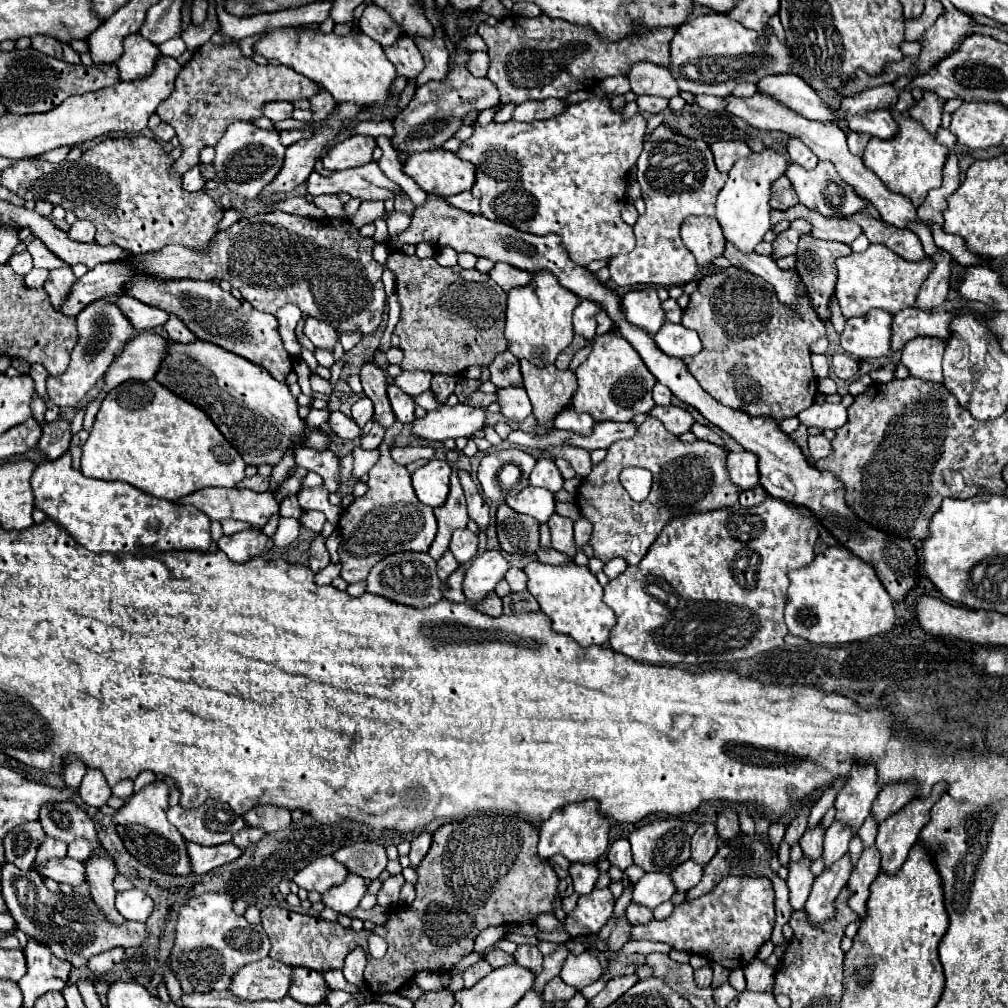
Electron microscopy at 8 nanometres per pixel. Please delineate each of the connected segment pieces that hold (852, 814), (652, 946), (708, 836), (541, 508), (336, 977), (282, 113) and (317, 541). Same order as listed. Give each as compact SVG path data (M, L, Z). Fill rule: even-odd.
M852 764L852 774L848 774L848 782L842 784L836 796L836 820L850 826L856 834L864 818L870 814L872 802L876 800L878 792L880 784L876 778L876 768Z
M636 940L636 942L628 942L624 944L620 950L618 950L618 956L622 954L634 954L634 952L640 952L640 954L652 954L652 952L662 952L662 954L668 954L672 948L668 944L660 944L660 942L648 942L648 940Z
M702 824L692 836L692 860L698 864L706 864L718 850L718 830L714 824Z
M526 486L516 496L508 496L506 504L520 514L528 514L528 516L536 518L542 524L542 522L548 522L548 518L554 514L556 502L554 502L554 494L550 490Z
M329 970L324 972L327 986L332 990L351 991L352 986L345 980L342 970Z
M270 102L268 106L264 106L264 116L270 120L284 120L290 118L294 106L290 102Z
M316 536L310 544L310 550L308 550L308 568L312 572L320 572L328 564L330 564L330 558L328 558L328 550L324 546L324 538Z

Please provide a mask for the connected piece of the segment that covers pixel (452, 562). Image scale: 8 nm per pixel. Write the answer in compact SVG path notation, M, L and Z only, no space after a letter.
M446 552L446 554L438 560L438 576L440 576L440 580L446 582L448 576L450 576L458 566L460 566L460 564L456 562L456 558L454 558L450 552Z

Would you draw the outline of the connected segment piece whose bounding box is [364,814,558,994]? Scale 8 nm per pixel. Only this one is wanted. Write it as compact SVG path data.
M468 816L460 822L450 822L440 826L434 832L432 846L420 866L416 882L416 898L410 906L394 906L388 910L388 920L382 926L376 926L374 932L386 938L388 952L384 958L368 958L364 978L372 992L398 992L404 988L416 972L428 970L436 974L450 972L464 956L472 952L474 938L488 926L502 924L532 924L538 914L552 912L554 894L558 888L558 876L552 870L550 862L540 862L536 854L538 830L518 818L518 816Z

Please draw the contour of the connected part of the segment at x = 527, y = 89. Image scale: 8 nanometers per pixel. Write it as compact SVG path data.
M508 16L496 26L478 26L490 56L488 80L498 88L500 102L528 102L568 96L576 90L592 90L608 76L626 76L636 62L652 62L656 66L670 66L672 28L658 28L644 32L644 36L624 38L622 42L600 42L600 38L584 26L574 26L560 18Z

